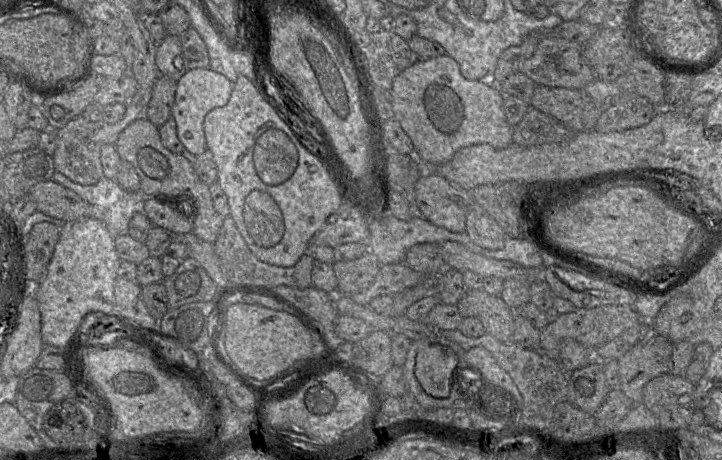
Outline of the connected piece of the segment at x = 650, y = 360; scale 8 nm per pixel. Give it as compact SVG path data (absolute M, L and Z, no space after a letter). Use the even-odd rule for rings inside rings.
M652 333L644 342L638 343L618 359L619 388L633 404L642 403L644 386L653 378L670 372L672 342L660 334Z

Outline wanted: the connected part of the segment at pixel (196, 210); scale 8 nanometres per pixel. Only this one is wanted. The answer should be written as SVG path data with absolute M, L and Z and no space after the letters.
M140 118L140 119L137 119L137 120L133 121L118 136L118 139L116 140L116 143L115 143L116 150L117 150L118 154L119 154L119 156L120 156L121 160L126 160L127 162L129 162L134 167L134 169L136 170L136 172L137 172L137 174L138 174L138 176L140 178L140 191L143 193L143 195L145 197L155 197L156 199L178 199L178 200L173 200L173 201L179 201L180 200L181 201L180 203L182 203L185 206L185 209L191 215L193 215L193 231L192 232L198 238L200 238L201 240L213 244L215 242L215 240L216 240L216 238L218 236L219 230L220 230L220 228L221 228L221 226L223 224L224 217L222 217L214 209L213 202L212 202L212 199L211 199L211 195L210 195L210 192L209 192L209 186L206 185L205 183L203 183L199 179L197 174L195 173L195 171L194 171L194 169L192 167L192 164L191 164L191 157L188 156L187 154L174 154L171 151L169 151L167 148L165 148L163 146L163 144L161 143L158 128L159 127L155 126L152 122L150 122L146 118Z

